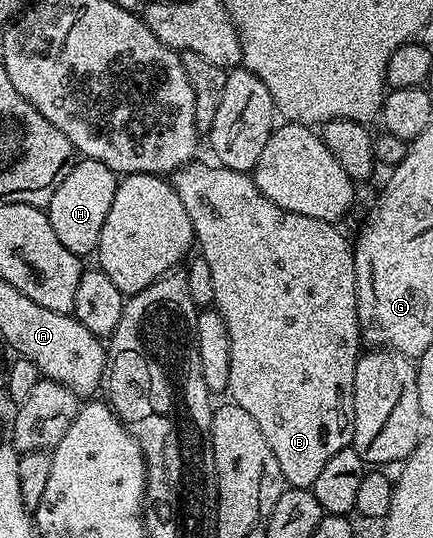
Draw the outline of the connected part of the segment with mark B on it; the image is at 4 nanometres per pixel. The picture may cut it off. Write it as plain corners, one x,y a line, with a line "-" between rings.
197,160
188,166
180,166
171,175
171,185
179,200
183,200
183,208
187,208
187,216
191,216
193,237
199,247
200,257
207,260
207,268
211,268
211,284
215,284
213,306
223,316
227,324
227,332
231,336
231,380
228,393
232,401
236,402
239,408
244,408
255,420
255,424
259,424
259,432
263,432
271,452
275,452
275,460
279,460
279,468
286,483
293,488
309,488
312,487
315,476
319,476
321,469
327,465
327,460
331,460
335,452
339,452
353,441
353,377
359,351
363,346
357,315
353,246
350,239
348,242
336,230
338,227
334,223
287,212
279,208
279,204
267,200
267,196
259,192
259,188
248,173
233,171
220,164
212,165
204,166
200,160

